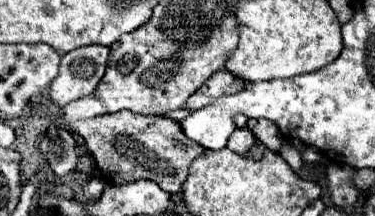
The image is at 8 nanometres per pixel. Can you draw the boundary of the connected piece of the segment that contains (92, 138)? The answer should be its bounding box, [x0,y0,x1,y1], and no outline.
[70,111,204,193]

